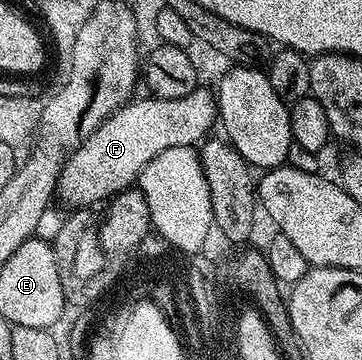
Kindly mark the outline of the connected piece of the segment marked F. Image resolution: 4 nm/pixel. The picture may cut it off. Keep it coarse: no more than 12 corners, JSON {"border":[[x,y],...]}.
{"border":[[216,96],[136,97],[60,170],[55,194],[88,209],[139,180],[158,153],[195,148]]}

